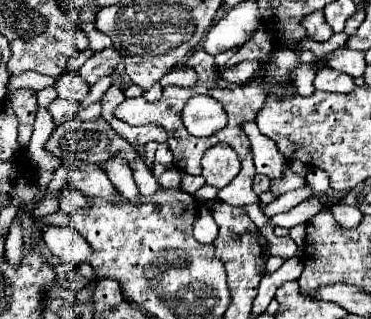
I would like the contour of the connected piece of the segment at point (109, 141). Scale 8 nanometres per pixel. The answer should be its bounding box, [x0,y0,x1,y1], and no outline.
[46,104,140,164]

